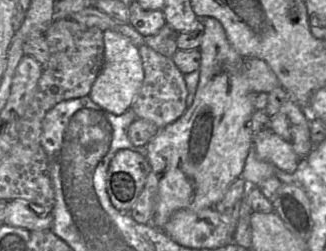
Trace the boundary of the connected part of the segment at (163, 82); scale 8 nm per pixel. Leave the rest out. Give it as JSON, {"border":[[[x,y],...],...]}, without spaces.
{"border":[[[146,44],[138,49],[144,69],[144,79],[131,108],[137,118],[149,120],[161,129],[179,119],[187,109],[188,91],[185,76],[172,58],[156,52]]]}

